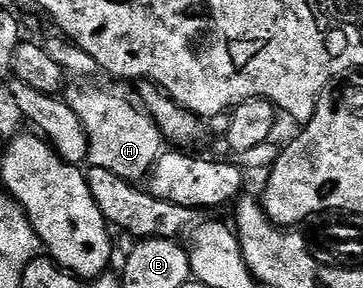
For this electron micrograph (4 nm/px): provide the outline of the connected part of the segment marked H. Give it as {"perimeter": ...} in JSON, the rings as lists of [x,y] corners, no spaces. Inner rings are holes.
{"perimeter":[[[69,85],[65,86],[64,99],[68,107],[80,115],[80,123],[84,123],[84,131],[88,131],[87,162],[104,167],[104,171],[112,171],[112,175],[120,175],[120,179],[145,182],[164,152],[162,132],[150,114],[118,93],[97,89],[94,85]]]}

